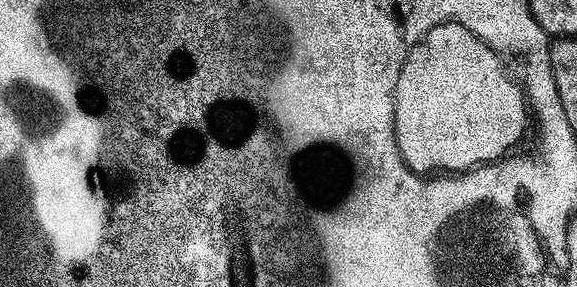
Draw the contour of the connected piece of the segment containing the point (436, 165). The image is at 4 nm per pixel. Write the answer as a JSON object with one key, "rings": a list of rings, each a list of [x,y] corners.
{"rings":[[[453,21],[438,23],[408,53],[399,74],[395,86],[396,146],[411,170],[422,175],[434,171],[466,171],[500,160],[525,131],[529,113],[521,110],[523,94],[499,55],[467,26]]]}

